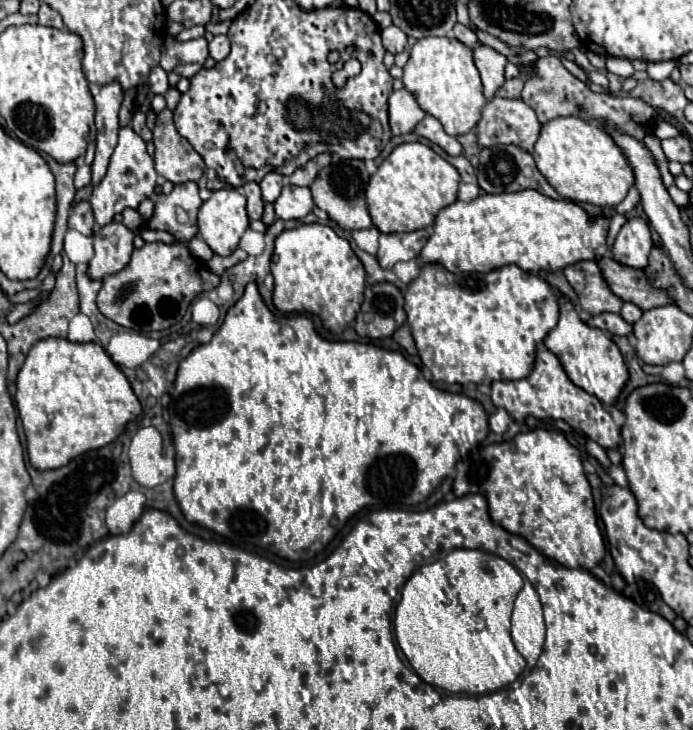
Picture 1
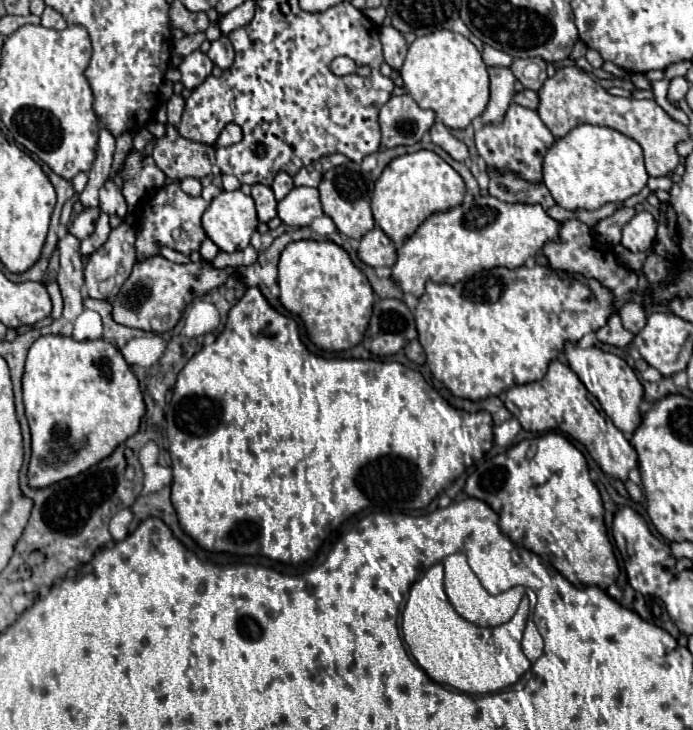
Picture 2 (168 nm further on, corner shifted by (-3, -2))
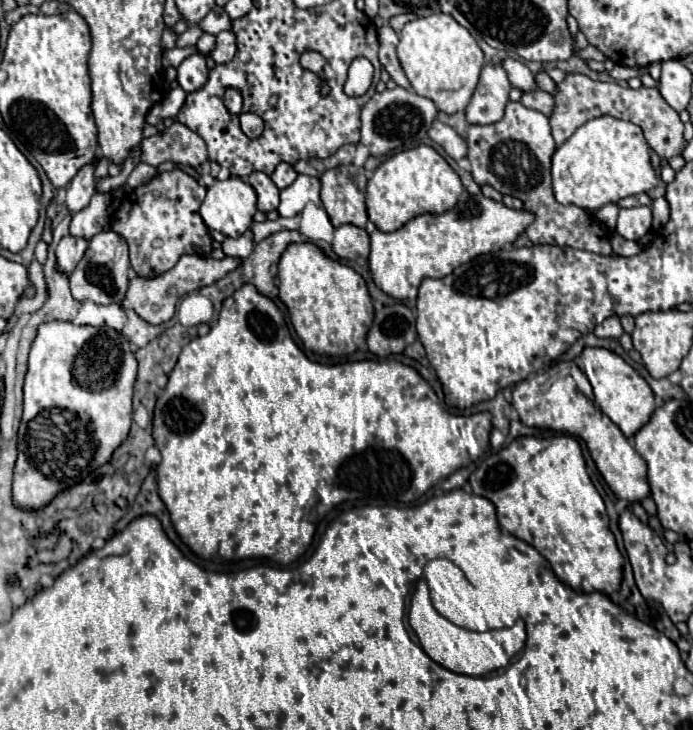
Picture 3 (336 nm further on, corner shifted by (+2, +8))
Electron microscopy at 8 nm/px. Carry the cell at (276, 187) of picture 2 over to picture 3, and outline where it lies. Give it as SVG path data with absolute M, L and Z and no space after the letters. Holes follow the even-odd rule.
M279 163L277 169L273 171L271 179L273 179L273 183L275 183L279 189L285 189L285 187L289 187L289 185L297 179L297 171L295 171L289 163Z

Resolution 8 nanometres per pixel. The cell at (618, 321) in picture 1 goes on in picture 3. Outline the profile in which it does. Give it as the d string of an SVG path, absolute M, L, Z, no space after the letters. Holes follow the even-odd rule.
M609 317L601 325L597 325L593 333L597 337L613 337L613 339L617 339L617 337L623 335L623 327L621 327L621 321L617 317Z

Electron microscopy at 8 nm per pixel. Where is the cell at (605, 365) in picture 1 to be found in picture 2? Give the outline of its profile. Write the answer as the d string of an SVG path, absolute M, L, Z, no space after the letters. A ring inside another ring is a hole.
M566 343L564 357L568 359L570 369L580 377L580 381L586 385L586 389L600 401L602 411L614 421L614 425L630 435L638 423L640 423L640 411L638 405L642 401L642 385L632 371L632 367L618 355L602 351L602 349L580 349L578 343Z

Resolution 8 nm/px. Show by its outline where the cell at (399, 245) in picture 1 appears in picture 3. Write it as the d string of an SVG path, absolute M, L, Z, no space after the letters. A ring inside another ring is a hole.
M341 225L335 229L335 237L331 241L333 251L341 259L357 259L367 257L369 253L369 235L365 229L359 229L355 225Z

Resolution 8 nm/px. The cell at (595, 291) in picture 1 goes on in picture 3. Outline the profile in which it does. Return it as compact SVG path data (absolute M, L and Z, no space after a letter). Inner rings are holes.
M507 103L505 117L493 125L471 125L467 135L469 161L473 167L473 179L477 185L491 185L503 195L511 195L523 201L523 211L533 213L533 223L525 229L525 235L535 245L567 245L573 249L593 251L599 255L611 255L607 229L591 217L585 209L575 205L561 205L553 197L551 187L551 157L557 149L549 119L543 113L523 107L521 103Z

